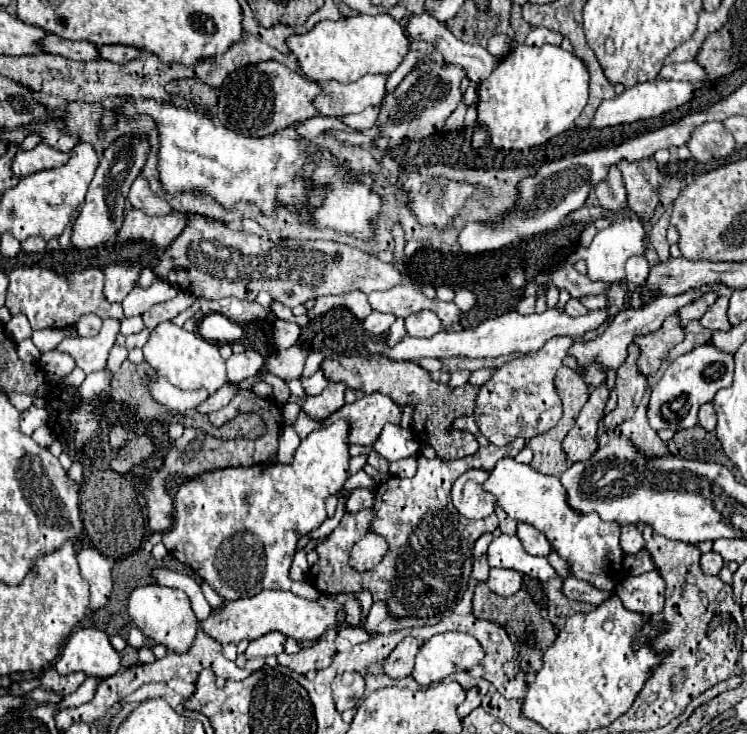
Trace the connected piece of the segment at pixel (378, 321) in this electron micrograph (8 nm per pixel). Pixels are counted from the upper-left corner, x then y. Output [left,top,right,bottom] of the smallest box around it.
[362,312,396,336]

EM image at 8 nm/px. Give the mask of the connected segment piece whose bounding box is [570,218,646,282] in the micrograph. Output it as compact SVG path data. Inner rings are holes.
M626 218L620 222L610 224L608 228L600 230L592 244L588 248L576 248L570 258L582 258L586 262L587 275L591 280L602 280L602 282L616 282L624 278L624 266L630 256L636 252L646 252L646 230L640 220L636 218Z

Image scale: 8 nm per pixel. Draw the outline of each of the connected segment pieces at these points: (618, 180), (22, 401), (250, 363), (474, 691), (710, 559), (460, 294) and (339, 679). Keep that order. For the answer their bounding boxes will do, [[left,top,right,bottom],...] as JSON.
[[594,166,626,210],[6,392,32,412],[226,350,264,382],[458,688,480,718],[700,552,724,574],[454,288,476,313],[332,672,364,712]]

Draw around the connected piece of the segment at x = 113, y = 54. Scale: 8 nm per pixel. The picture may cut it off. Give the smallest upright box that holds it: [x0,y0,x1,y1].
[98,46,140,64]

